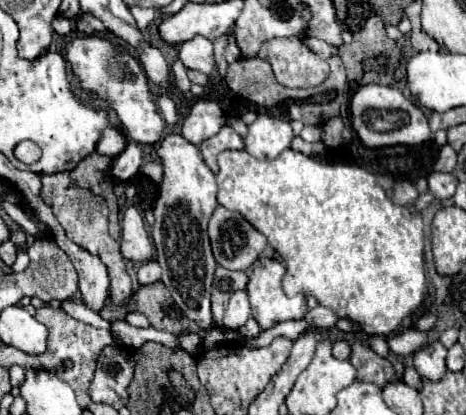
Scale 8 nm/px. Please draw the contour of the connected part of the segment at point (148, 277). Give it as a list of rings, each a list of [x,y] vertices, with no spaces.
[[[157,261],[143,263],[139,267],[139,271],[137,271],[137,279],[139,279],[141,285],[151,285],[151,283],[159,281],[161,279],[161,267],[159,267],[159,263]]]

